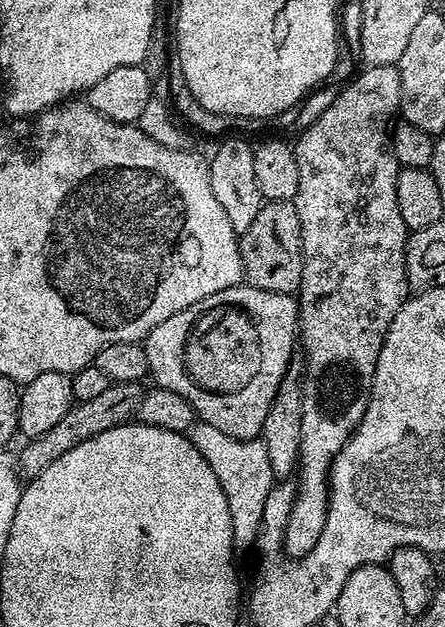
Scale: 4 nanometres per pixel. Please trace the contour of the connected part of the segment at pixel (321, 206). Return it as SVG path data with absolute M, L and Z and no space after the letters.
M397 65L393 66L366 66L363 74L355 82L350 82L339 89L336 100L332 101L327 109L319 116L310 127L303 129L298 135L298 142L293 143L296 156L296 168L300 171L300 188L293 200L293 209L299 217L302 229L302 256L303 272L302 282L298 286L296 301L298 303L298 328L300 331L300 346L306 349L306 375L301 375L302 388L302 419L300 420L300 448L298 449L298 465L296 467L296 489L294 503L288 512L288 520L282 537L282 553L288 558L303 558L316 548L316 540L320 540L320 532L324 532L326 513L330 507L330 466L334 458L344 448L344 444L354 435L354 430L366 411L370 399L370 385L376 372L376 360L380 356L380 348L386 339L388 328L392 320L396 320L396 312L400 308L412 287L406 279L406 240L408 231L404 224L404 216L400 216L400 206L396 204L396 180L400 169L394 147L392 145L392 123L399 113L400 104L400 72Z

